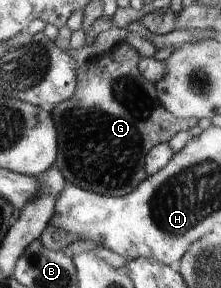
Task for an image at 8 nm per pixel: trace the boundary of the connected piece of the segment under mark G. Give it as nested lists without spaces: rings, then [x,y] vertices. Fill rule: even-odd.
[[[122,40],[119,47],[95,57],[88,56],[85,62],[81,62],[77,71],[76,95],[57,105],[52,113],[54,123],[58,123],[58,163],[54,163],[53,167],[62,171],[67,183],[86,187],[88,191],[100,195],[126,197],[148,179],[144,171],[148,152],[160,143],[168,143],[176,133],[198,125],[197,119],[178,119],[162,105],[156,84],[146,79],[138,69],[140,59],[142,55]]]

